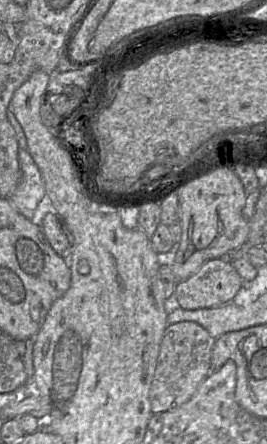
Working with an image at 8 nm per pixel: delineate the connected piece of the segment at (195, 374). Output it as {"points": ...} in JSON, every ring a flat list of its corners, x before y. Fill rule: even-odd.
{"points":[[196,322,169,324,162,339,157,366,150,389,153,414,169,411,186,403,201,382,211,373,211,352,215,339]]}

